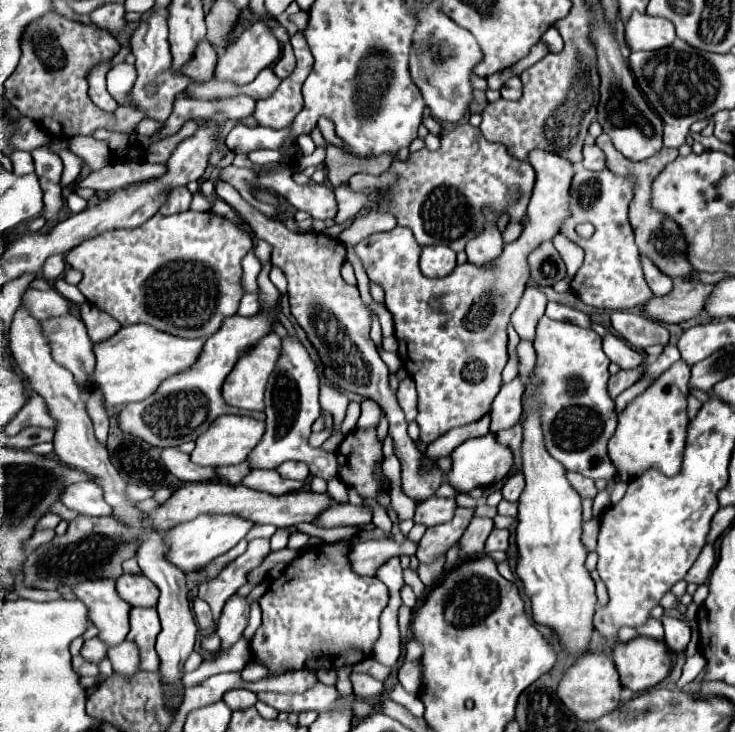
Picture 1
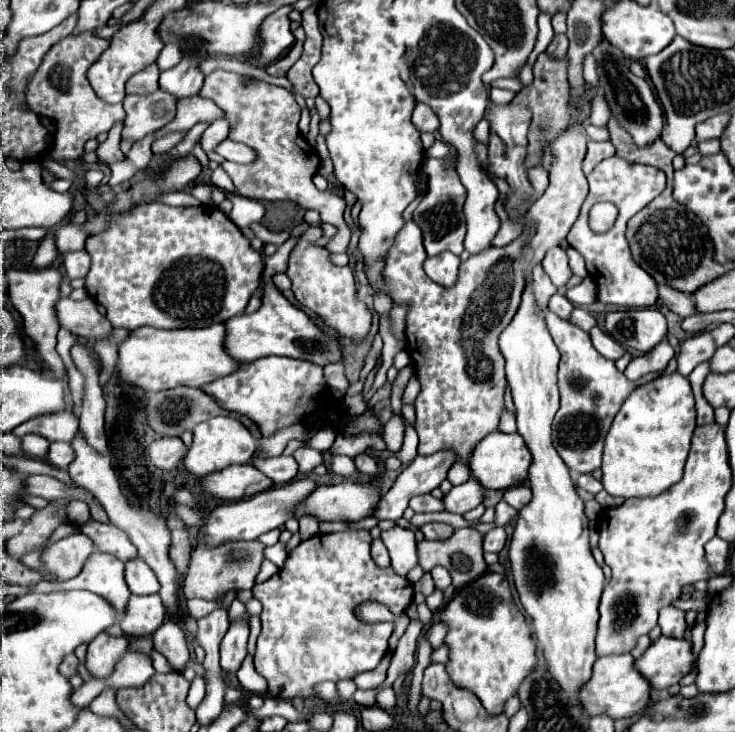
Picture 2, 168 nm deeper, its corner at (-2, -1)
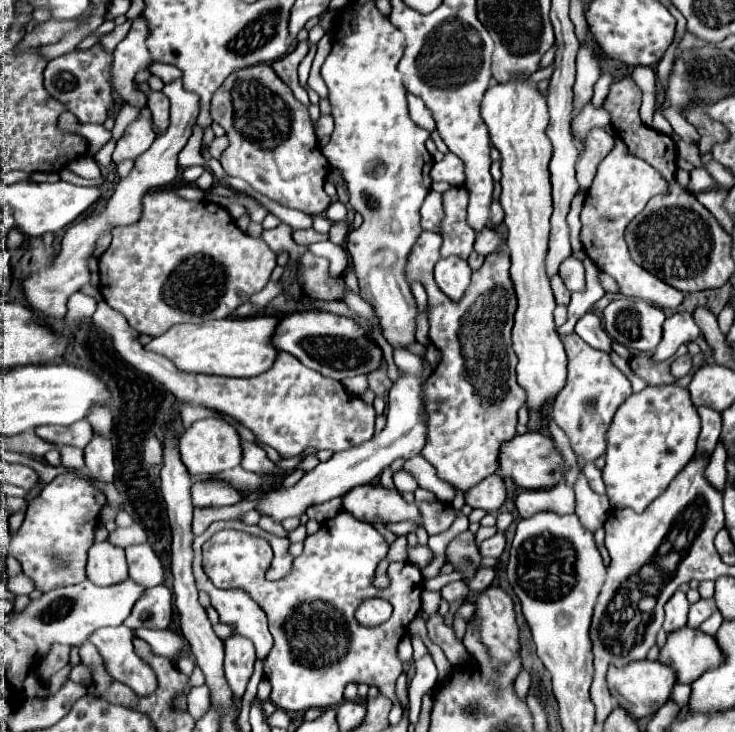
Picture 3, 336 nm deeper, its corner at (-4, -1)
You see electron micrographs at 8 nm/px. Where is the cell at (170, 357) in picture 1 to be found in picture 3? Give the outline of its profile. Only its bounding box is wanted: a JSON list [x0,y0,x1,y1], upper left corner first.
[146,315,280,377]

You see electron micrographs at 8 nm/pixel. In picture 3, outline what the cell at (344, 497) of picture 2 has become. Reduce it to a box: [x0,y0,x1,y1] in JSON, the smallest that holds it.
[342,485,422,527]

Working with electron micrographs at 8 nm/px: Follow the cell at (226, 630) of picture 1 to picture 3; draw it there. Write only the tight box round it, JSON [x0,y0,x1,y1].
[224,635,256,699]

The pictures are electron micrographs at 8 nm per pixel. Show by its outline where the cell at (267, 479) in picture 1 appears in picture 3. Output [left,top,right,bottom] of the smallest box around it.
[192,481,242,509]

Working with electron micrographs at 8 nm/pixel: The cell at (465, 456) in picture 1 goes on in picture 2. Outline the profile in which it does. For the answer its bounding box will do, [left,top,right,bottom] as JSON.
[466,433,530,489]

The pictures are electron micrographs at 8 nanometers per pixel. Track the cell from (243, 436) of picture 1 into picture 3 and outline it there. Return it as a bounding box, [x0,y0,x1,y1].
[180,419,242,475]

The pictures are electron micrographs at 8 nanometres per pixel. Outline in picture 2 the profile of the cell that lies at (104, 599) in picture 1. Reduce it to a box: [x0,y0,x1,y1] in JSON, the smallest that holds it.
[31,553,130,621]

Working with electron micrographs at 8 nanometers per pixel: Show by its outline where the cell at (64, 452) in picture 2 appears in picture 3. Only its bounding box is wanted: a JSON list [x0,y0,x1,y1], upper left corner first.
[60,447,84,469]

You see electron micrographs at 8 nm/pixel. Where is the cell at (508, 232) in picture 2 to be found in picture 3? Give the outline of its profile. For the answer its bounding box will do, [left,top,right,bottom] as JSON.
[474,227,504,255]

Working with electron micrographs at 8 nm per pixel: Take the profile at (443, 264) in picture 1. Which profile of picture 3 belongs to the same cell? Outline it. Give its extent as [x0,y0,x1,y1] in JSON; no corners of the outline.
[434,257,472,301]

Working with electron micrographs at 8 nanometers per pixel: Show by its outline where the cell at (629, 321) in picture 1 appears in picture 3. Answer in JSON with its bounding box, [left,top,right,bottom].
[604,297,666,353]

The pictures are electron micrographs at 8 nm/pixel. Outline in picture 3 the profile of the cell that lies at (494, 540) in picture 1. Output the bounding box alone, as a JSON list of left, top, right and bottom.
[478,533,506,559]

